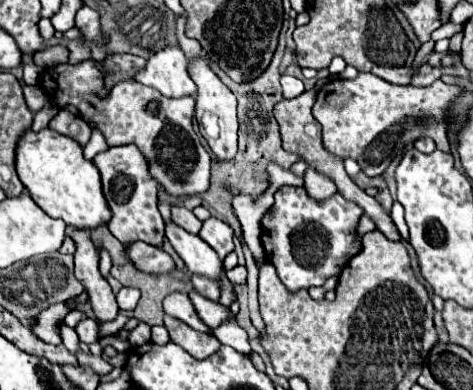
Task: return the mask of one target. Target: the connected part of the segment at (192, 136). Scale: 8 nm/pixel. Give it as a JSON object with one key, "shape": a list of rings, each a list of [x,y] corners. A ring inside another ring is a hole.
{"shape":[[[94,60],[82,64],[60,64],[46,68],[42,74],[42,86],[56,106],[70,110],[82,120],[96,126],[108,146],[136,144],[146,160],[150,162],[150,172],[158,178],[158,184],[166,188],[172,196],[192,196],[208,190],[210,180],[210,154],[200,144],[198,134],[192,128],[194,118],[194,98],[166,98],[158,94],[156,88],[138,84],[134,80],[118,82],[108,98],[98,98],[94,90],[104,88],[100,72],[94,68]]]}

